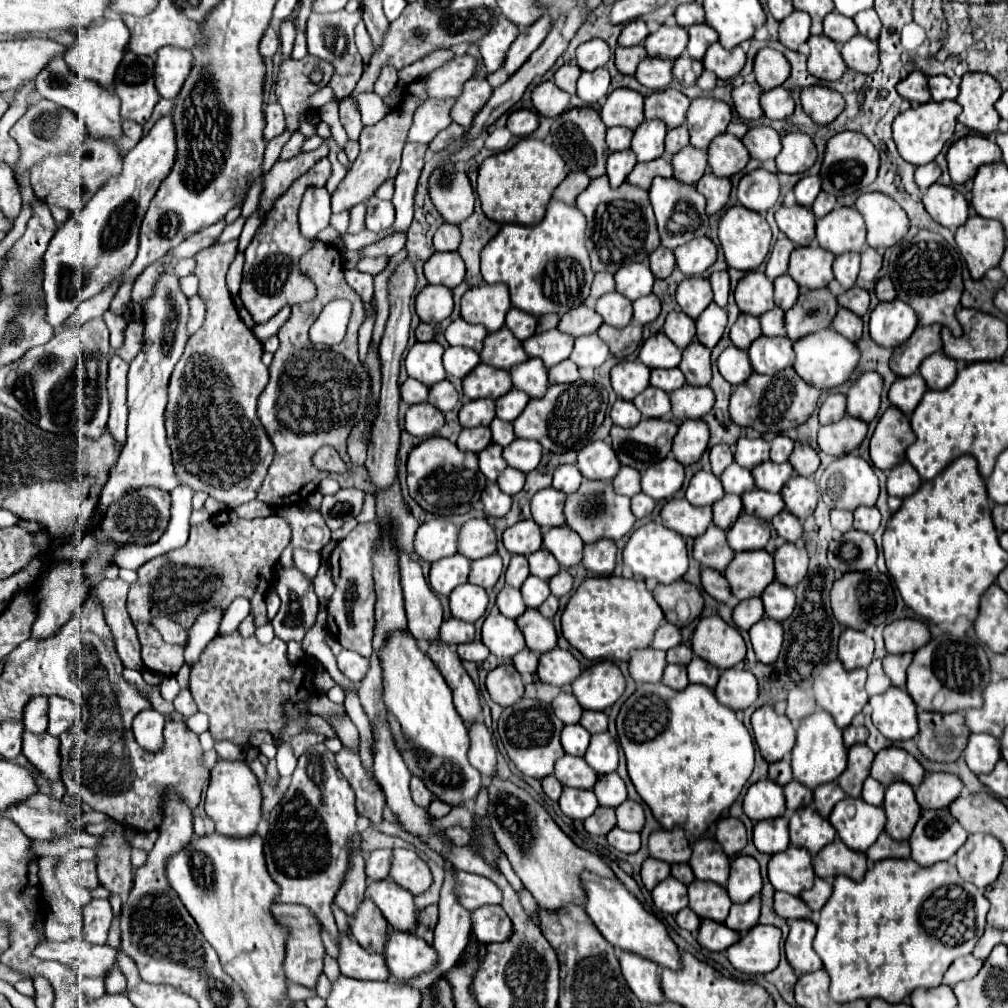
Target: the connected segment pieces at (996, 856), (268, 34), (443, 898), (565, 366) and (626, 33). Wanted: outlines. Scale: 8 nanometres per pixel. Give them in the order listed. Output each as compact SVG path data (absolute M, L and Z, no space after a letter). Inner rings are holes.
M970 834L966 844L956 852L956 868L960 876L976 888L990 886L1006 858L1002 842L990 834Z
M268 26L264 36L262 36L262 40L260 40L260 54L262 56L272 56L278 50L278 44L280 44L278 42L278 34L274 32L272 26Z
M448 866L448 872L446 872L446 880L444 880L444 886L442 886L442 892L440 892L440 918L438 918L438 924L436 924L436 938L434 938L434 950L438 954L438 962L436 962L436 968L422 974L422 976L414 976L414 978L408 978L404 982L398 982L396 978L388 978L388 982L392 984L398 984L398 986L412 986L412 988L418 988L418 990L426 990L430 988L430 984L434 984L438 978L442 978L450 968L454 968L462 954L464 954L464 948L468 946L470 942L470 932L472 932L472 926L470 926L470 912L464 910L458 902L456 902L456 896L454 896L454 878L452 878L452 868Z
M564 360L562 364L550 368L548 372L550 372L550 384L560 384L560 382L572 384L580 378L578 376L578 366L572 360Z
M634 20L634 22L628 22L618 38L618 44L620 46L636 46L636 44L642 44L644 38L648 36L648 28L644 24L644 20Z

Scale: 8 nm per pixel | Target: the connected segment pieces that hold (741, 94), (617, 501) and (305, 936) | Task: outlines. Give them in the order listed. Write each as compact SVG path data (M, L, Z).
M754 82L754 84L742 84L738 88L732 90L732 100L734 100L734 108L738 112L740 118L744 120L758 120L764 112L758 104L758 98L762 94L762 88Z
M584 478L580 488L576 492L568 494L566 506L564 506L564 516L566 516L566 524L580 534L584 544L592 544L602 538L616 542L624 534L628 534L636 522L634 514L630 512L630 498L618 496L612 490L610 480L586 480Z
M272 904L272 916L278 920L280 926L288 930L288 940L286 940L286 958L284 958L284 972L286 980L314 988L316 980L322 972L322 958L324 958L324 946L320 940L320 924L318 920L310 914L308 908L304 906L294 906L294 904Z

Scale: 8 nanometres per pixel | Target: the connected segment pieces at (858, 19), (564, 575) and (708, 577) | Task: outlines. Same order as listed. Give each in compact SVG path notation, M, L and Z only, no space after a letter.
M864 10L864 12L860 12L858 16L854 16L854 22L856 22L860 34L868 36L870 40L878 38L882 24L880 24L880 18L878 18L876 10Z
M562 568L556 576L552 576L550 580L548 580L548 584L550 584L550 590L552 590L552 594L554 596L562 596L562 594L568 594L570 590L572 590L572 576L570 576L570 572L566 570L566 568Z
M704 568L704 570L700 572L700 582L702 582L702 588L704 588L714 600L718 600L718 602L728 600L728 596L730 596L730 586L728 586L728 580L724 578L722 572Z

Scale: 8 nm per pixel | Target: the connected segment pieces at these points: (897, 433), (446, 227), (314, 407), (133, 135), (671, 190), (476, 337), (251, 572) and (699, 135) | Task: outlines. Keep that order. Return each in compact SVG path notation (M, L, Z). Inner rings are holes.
M890 406L870 438L870 458L876 468L888 470L906 460L906 448L914 442L910 420L898 408Z
M442 224L434 234L434 248L438 252L452 252L460 244L460 230L454 224Z
M314 240L314 246L302 256L300 272L316 286L316 298L312 302L294 304L288 322L278 330L280 348L270 364L270 382L258 398L258 418L276 450L268 474L256 494L256 500L268 506L278 508L286 504L300 504L318 488L320 480L326 478L328 472L318 470L312 464L312 456L322 446L338 450L342 460L348 464L348 470L354 470L346 454L346 438L356 420L364 414L368 394L368 376L358 360L358 328L366 320L366 310L358 294L342 276L340 256L338 248L320 240ZM336 298L352 302L346 338L336 348L316 348L308 340L308 328L314 324L324 304Z
M126 120L126 122L122 124L122 130L124 130L124 136L128 136L132 142L138 142L138 140L142 138L142 126L136 124L136 122Z
M654 178L650 192L650 202L658 220L658 234L662 240L662 246L674 250L692 238L704 236L708 230L708 214L704 212L706 200L692 184L684 184L676 178Z
M462 318L454 320L444 332L450 346L466 346L474 352L482 350L482 342L484 342L486 334L488 334L488 330L482 328L482 324L468 324Z
M224 510L200 526L190 528L190 540L184 548L176 550L176 558L160 556L146 562L138 570L138 580L128 592L128 614L138 630L138 638L142 644L142 660L144 666L152 672L164 676L176 676L184 664L184 648L166 644L154 626L150 626L150 618L154 616L170 616L178 620L186 630L192 626L198 614L208 608L222 606L224 610L236 596L246 596L252 602L252 612L256 614L256 626L266 624L266 604L264 594L272 588L274 582L274 564L278 562L282 550L290 544L290 526L282 518L258 518L258 520L244 520L238 518L232 510Z
M696 98L686 112L686 124L690 130L690 144L706 150L708 144L726 132L732 118L732 110L726 102L716 98Z

